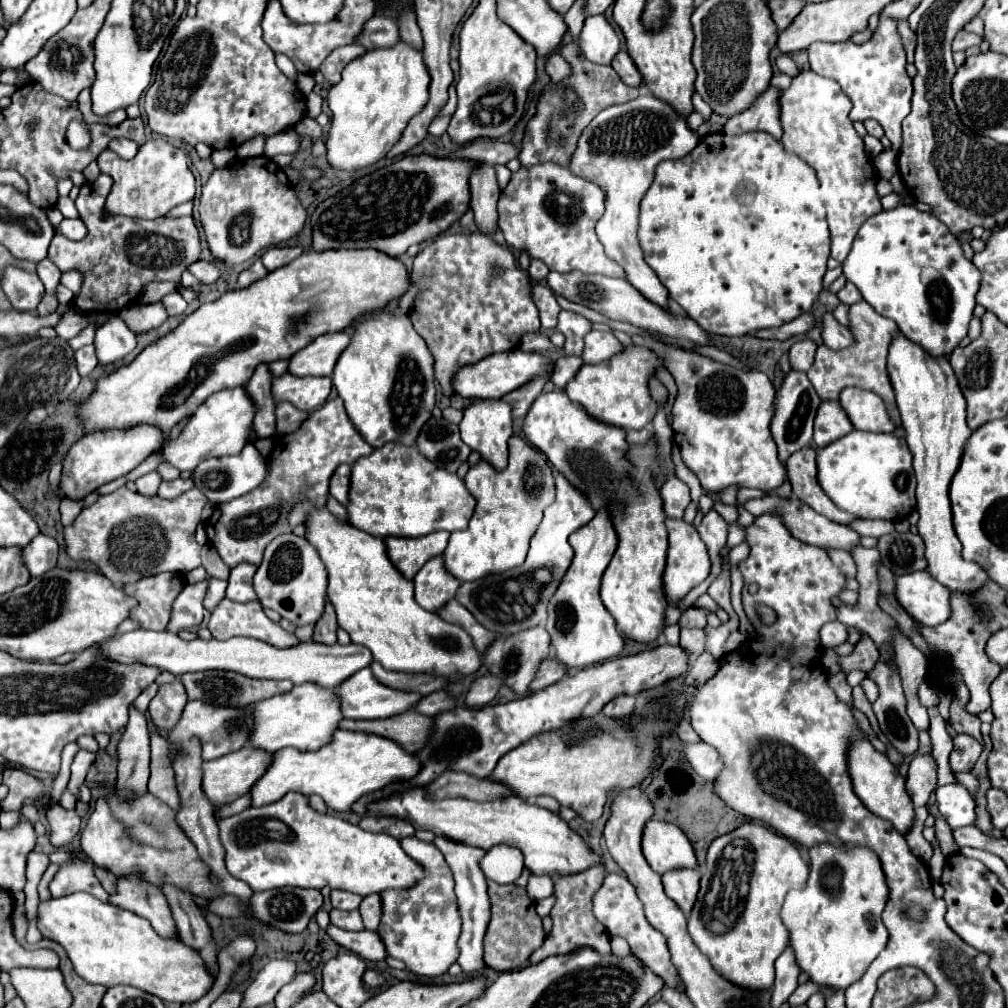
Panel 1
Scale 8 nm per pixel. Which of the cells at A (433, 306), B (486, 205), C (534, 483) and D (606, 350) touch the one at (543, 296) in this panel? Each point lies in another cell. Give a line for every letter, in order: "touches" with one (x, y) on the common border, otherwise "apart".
A: touches (535, 305)
B: apart
C: apart
D: apart

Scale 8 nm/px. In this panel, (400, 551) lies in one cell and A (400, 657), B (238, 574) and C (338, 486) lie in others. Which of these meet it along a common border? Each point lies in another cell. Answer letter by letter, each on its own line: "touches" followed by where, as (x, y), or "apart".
A: touches (392, 562)
B: apart
C: apart

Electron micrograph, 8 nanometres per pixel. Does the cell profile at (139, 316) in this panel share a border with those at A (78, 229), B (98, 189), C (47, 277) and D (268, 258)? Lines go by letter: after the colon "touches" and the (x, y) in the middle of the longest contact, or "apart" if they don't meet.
A: apart
B: touches (127, 305)
C: apart
D: apart

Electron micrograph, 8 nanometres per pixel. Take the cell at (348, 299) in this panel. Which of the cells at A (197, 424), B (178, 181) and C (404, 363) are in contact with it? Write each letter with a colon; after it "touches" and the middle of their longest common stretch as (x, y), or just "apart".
A: touches (213, 394)
B: apart
C: touches (369, 313)

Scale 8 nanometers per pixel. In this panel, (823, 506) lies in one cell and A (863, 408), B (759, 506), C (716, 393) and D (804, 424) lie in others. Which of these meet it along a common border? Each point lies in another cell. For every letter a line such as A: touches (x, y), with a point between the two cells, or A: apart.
A: apart
B: touches (818, 512)
C: touches (786, 471)
D: touches (795, 451)

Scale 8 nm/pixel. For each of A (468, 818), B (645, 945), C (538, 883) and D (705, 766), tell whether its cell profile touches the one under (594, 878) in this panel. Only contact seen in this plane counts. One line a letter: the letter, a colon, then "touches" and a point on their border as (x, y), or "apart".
A: touches (576, 873)
B: touches (592, 907)
C: touches (552, 885)
D: apart

